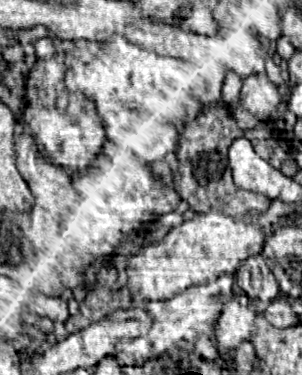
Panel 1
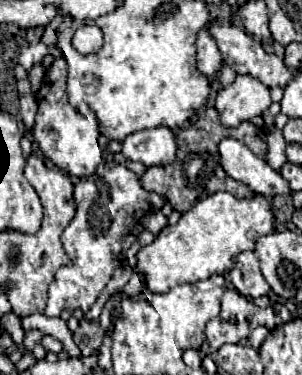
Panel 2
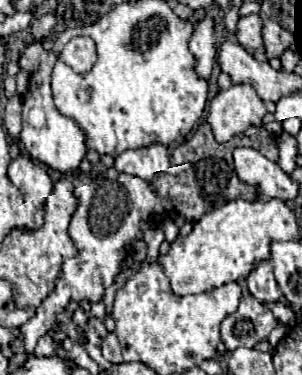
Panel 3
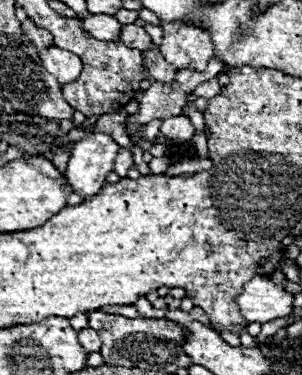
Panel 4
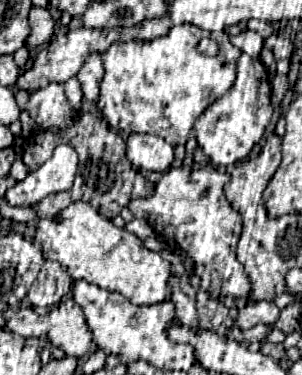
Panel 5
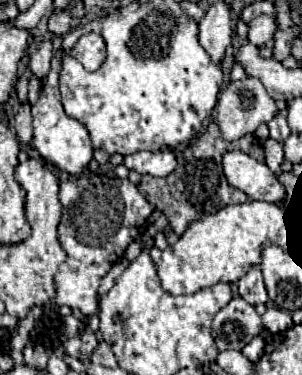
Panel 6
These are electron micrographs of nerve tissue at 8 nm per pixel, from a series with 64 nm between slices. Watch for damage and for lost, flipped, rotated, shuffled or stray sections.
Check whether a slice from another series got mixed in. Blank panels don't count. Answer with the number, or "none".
4

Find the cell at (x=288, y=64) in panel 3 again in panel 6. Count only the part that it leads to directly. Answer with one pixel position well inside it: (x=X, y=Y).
(x=300, y=49)

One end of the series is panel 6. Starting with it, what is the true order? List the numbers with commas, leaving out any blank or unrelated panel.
6, 3, 2, 5, 1

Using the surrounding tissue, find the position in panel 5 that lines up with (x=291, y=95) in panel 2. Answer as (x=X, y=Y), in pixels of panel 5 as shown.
(x=6, y=104)

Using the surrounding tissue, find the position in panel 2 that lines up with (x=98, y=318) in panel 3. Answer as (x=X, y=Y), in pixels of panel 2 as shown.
(x=92, y=330)

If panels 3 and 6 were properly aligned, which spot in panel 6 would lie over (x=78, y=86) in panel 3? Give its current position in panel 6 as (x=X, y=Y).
(x=88, y=83)

